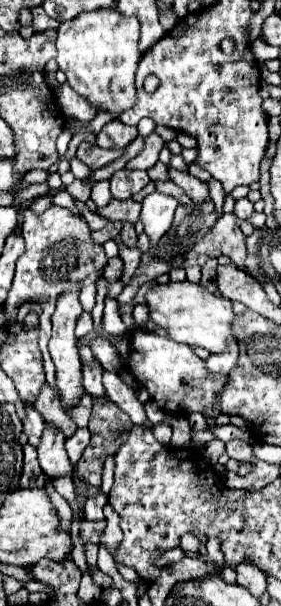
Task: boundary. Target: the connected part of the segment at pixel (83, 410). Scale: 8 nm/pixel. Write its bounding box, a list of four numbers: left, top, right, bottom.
[71,395,91,427]

